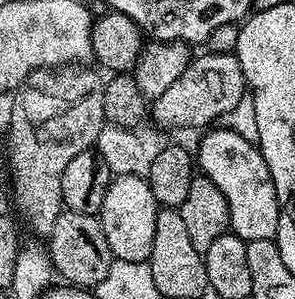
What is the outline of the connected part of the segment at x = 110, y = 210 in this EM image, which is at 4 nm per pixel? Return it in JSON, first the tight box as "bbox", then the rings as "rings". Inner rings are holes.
{"bbox":[98,176,161,262],"rings":[[[112,176],[108,182],[106,198],[98,219],[106,243],[110,245],[113,257],[126,262],[147,262],[154,246],[154,222],[158,222],[161,207],[156,203],[154,190],[150,190],[147,179],[142,176]]]}

